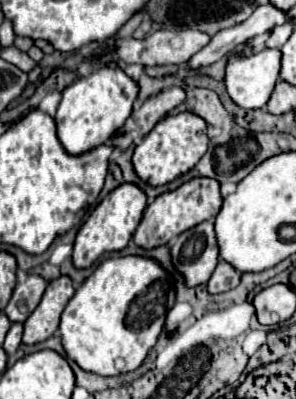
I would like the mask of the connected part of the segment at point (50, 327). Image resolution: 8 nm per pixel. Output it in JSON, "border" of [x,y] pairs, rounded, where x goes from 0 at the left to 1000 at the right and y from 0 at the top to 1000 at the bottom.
{"border":[[[203,692],[162,707],[162,722],[128,772],[81,807],[81,862],[122,862],[169,847],[203,812],[203,787],[250,737],[250,707],[236,692]]]}

